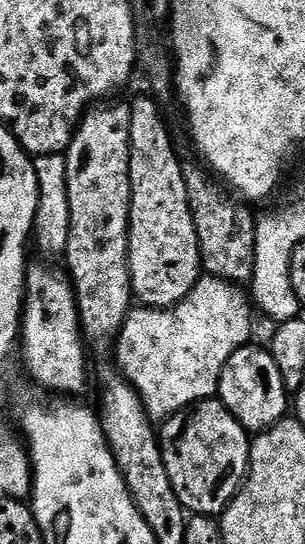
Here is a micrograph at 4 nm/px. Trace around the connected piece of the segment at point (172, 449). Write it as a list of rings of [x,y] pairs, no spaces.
[[[217,398],[201,400],[199,403],[191,405],[190,408],[182,412],[175,413],[174,416],[168,416],[166,420],[162,421],[160,428],[163,429],[158,429],[157,445],[159,448],[159,454],[162,457],[163,470],[165,475],[167,475],[169,483],[171,484],[172,491],[175,492],[176,498],[179,499],[179,503],[183,505],[184,509],[186,509],[188,513],[196,516],[209,516],[212,518],[218,517],[223,513],[223,511],[225,511],[228,504],[230,504],[231,499],[234,498],[236,492],[239,491],[247,474],[247,462],[251,456],[249,433],[247,429],[242,428],[241,425],[239,425],[239,423],[230,416],[227,412],[227,408]]]

